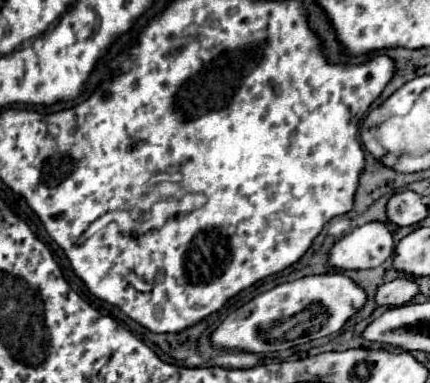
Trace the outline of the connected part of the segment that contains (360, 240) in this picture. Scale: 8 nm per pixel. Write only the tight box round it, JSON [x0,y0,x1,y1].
[328,223,394,269]

